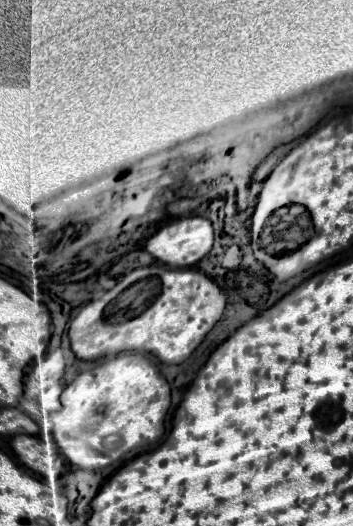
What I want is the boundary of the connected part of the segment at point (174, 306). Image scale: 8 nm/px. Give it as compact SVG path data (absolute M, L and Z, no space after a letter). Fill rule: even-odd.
M155 262L151 266L135 268L133 272L121 276L117 284L109 292L105 292L105 296L85 304L69 326L69 340L79 360L99 360L115 356L119 352L135 350L135 352L149 352L163 364L181 364L203 342L205 334L221 318L223 310L225 310L225 296L209 276L205 276L195 268L177 270Z

